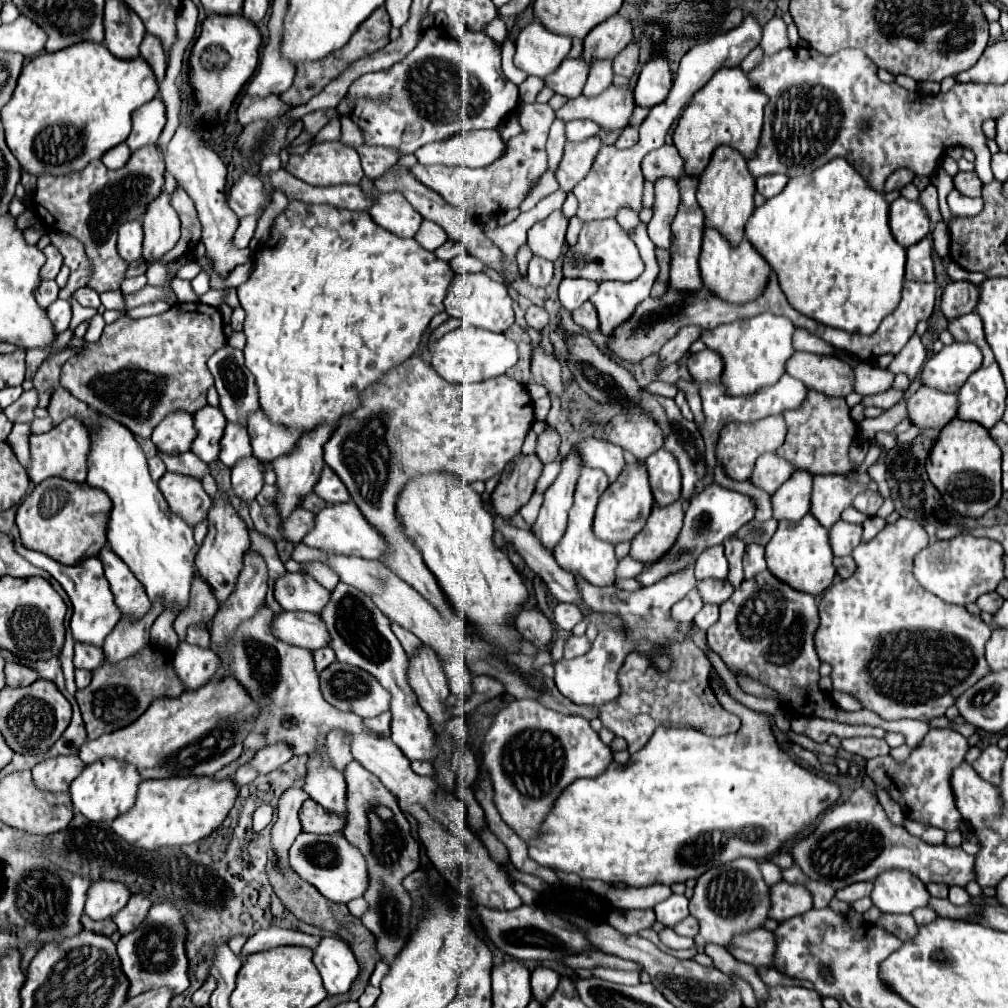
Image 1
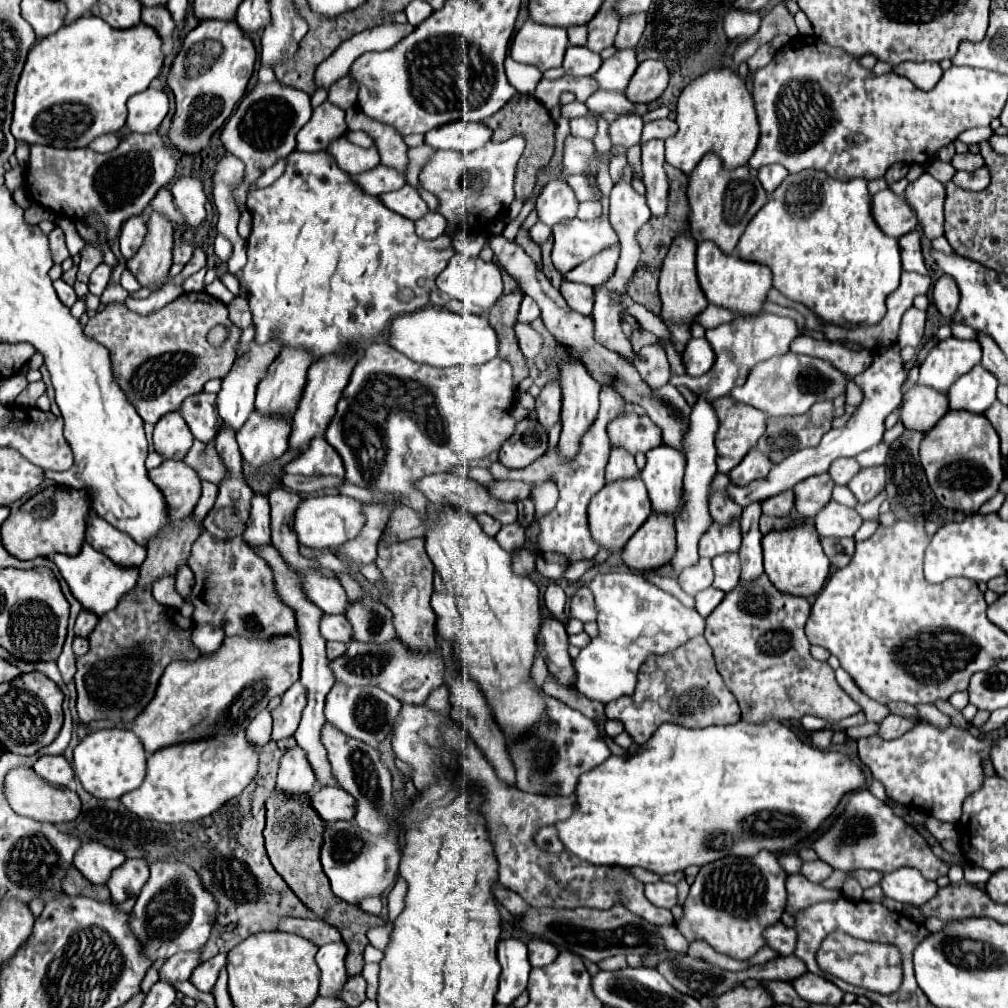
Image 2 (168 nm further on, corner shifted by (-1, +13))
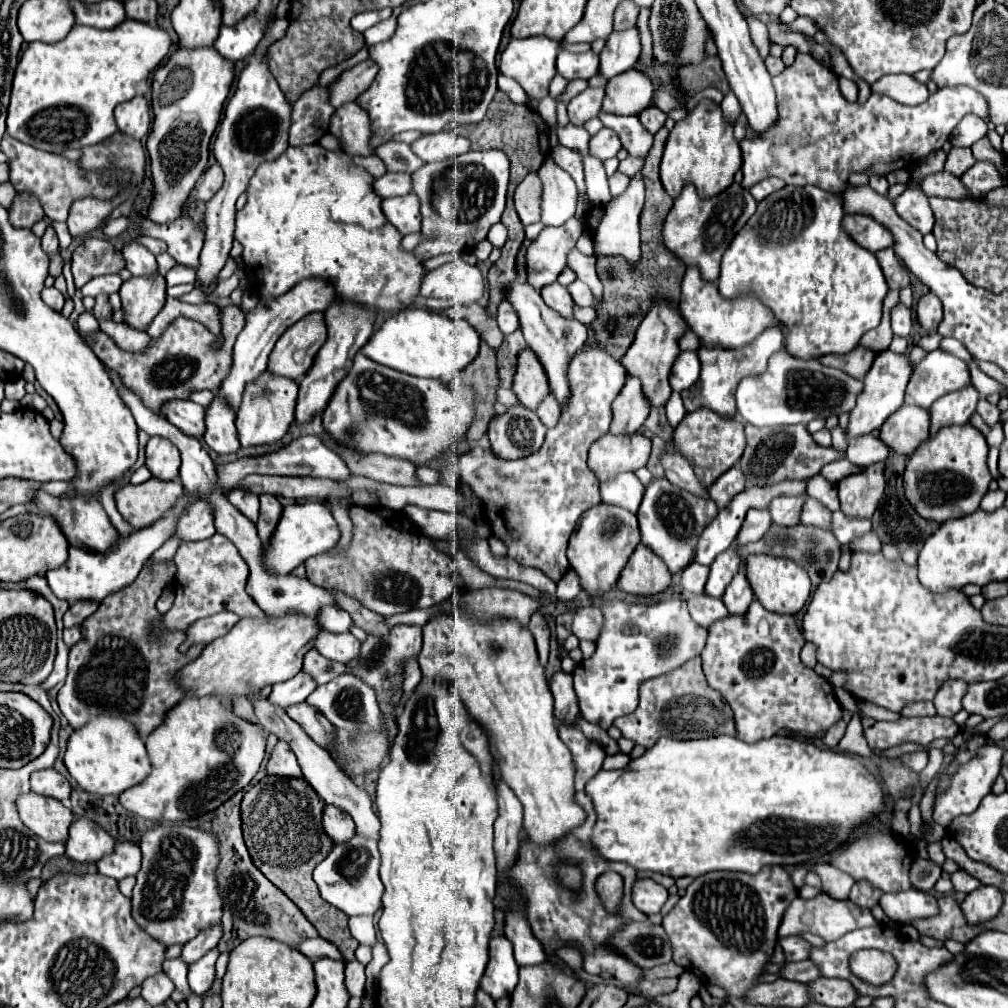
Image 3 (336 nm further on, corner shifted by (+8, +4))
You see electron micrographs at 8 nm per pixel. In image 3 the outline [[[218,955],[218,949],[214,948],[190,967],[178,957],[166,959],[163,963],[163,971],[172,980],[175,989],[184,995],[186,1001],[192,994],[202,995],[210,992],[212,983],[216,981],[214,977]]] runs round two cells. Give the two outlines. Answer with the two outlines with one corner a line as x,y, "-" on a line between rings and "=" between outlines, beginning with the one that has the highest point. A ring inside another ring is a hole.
214,948
189,967
187,980
194,994
202,995
205,992
210,992
212,983
216,981
214,977
218,955
218,949
=
178,957
171,960
165,960
163,963
164,973
172,980
174,983
175,989
179,990
182,995
185,997
185,1001
188,1000
194,991
190,989
187,980
189,967
185,965

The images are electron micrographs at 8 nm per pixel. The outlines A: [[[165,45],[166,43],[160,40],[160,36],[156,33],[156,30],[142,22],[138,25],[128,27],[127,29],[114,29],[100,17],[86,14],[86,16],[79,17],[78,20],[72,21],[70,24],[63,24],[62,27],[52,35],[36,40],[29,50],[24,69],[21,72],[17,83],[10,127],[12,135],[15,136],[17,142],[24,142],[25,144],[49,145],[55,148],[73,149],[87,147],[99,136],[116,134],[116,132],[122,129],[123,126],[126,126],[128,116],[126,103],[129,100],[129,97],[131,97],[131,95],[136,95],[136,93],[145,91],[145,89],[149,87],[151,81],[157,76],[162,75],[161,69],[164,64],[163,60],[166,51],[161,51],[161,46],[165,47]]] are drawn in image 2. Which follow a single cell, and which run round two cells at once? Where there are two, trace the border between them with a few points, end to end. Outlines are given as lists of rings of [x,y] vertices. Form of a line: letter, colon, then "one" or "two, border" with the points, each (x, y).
A: one

